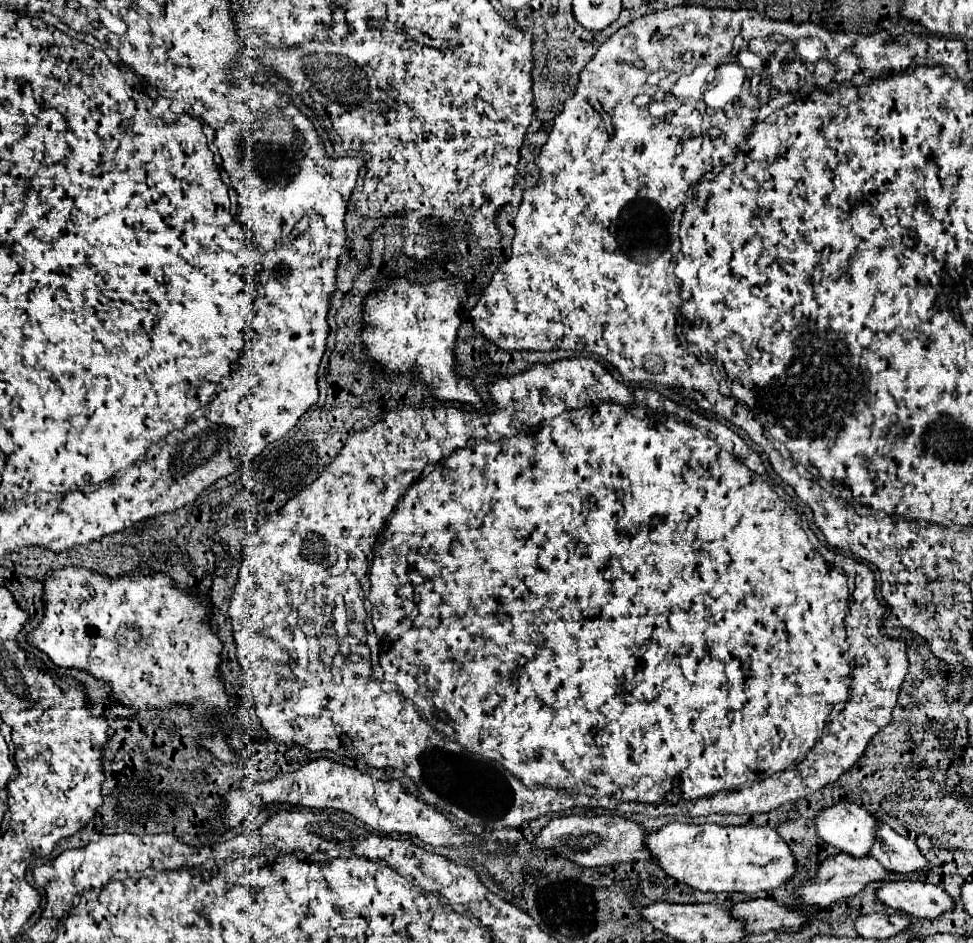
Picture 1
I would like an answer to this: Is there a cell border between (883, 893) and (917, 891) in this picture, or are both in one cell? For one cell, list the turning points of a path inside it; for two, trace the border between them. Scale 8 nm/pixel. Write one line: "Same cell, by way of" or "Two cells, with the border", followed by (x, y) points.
Same cell, by way of (900, 887), (912, 891)

